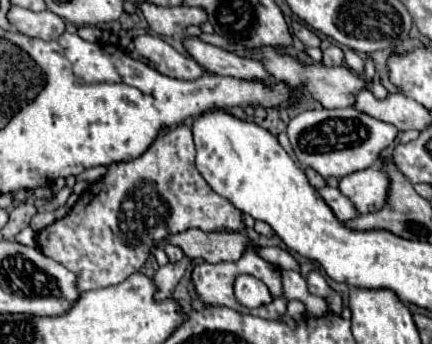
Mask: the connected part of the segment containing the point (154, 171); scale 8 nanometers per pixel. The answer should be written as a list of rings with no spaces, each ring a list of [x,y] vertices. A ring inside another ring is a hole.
[[[178,125],[176,129],[160,133],[150,149],[140,157],[110,165],[100,181],[88,185],[88,189],[80,195],[76,207],[70,209],[66,217],[54,221],[54,225],[40,231],[40,251],[66,269],[74,271],[78,275],[80,291],[90,291],[118,285],[132,273],[138,273],[152,253],[154,241],[164,239],[168,233],[180,233],[192,227],[202,231],[242,231],[246,227],[242,221],[242,213],[228,199],[210,189],[210,185],[204,181],[194,165],[194,153],[196,149],[190,127]]]

